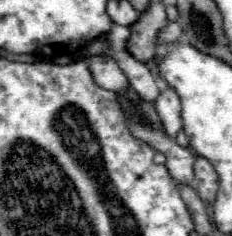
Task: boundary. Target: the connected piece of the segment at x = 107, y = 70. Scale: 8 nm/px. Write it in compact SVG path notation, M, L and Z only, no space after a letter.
M75 55L75 57L89 61L89 69L91 69L97 85L101 85L103 89L109 89L115 93L123 93L129 89L129 81L113 57L109 57L109 55L105 55L105 57L103 55L99 55L99 57Z

